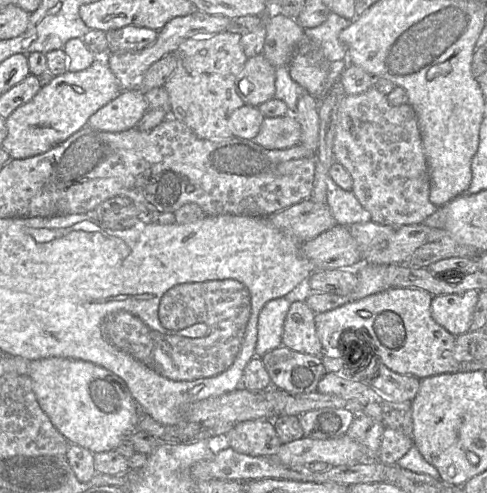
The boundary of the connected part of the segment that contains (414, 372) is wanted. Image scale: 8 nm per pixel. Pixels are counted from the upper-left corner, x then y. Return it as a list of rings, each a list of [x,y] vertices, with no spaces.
[[[391,287],[358,301],[346,303],[333,310],[316,313],[316,332],[323,348],[323,354],[333,359],[340,358],[343,363],[345,360],[357,362],[345,351],[344,342],[340,343],[344,332],[354,332],[364,344],[367,342],[371,353],[376,355],[388,369],[395,373],[423,379],[440,374],[459,372],[460,362],[456,361],[453,355],[456,337],[432,318],[432,298],[433,295],[423,289]]]

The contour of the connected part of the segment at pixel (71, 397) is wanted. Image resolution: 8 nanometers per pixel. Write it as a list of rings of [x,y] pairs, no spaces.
[[[51,357],[31,360],[28,376],[40,408],[69,443],[93,454],[106,452],[136,430],[137,404],[125,382],[106,368],[88,361]]]

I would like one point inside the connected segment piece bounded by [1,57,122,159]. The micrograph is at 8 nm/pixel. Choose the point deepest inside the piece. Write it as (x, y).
(63, 107)

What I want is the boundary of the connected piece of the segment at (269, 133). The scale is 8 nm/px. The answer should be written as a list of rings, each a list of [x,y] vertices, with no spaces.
[[[293,114],[264,118],[254,142],[269,150],[292,148],[301,144],[301,126]]]

